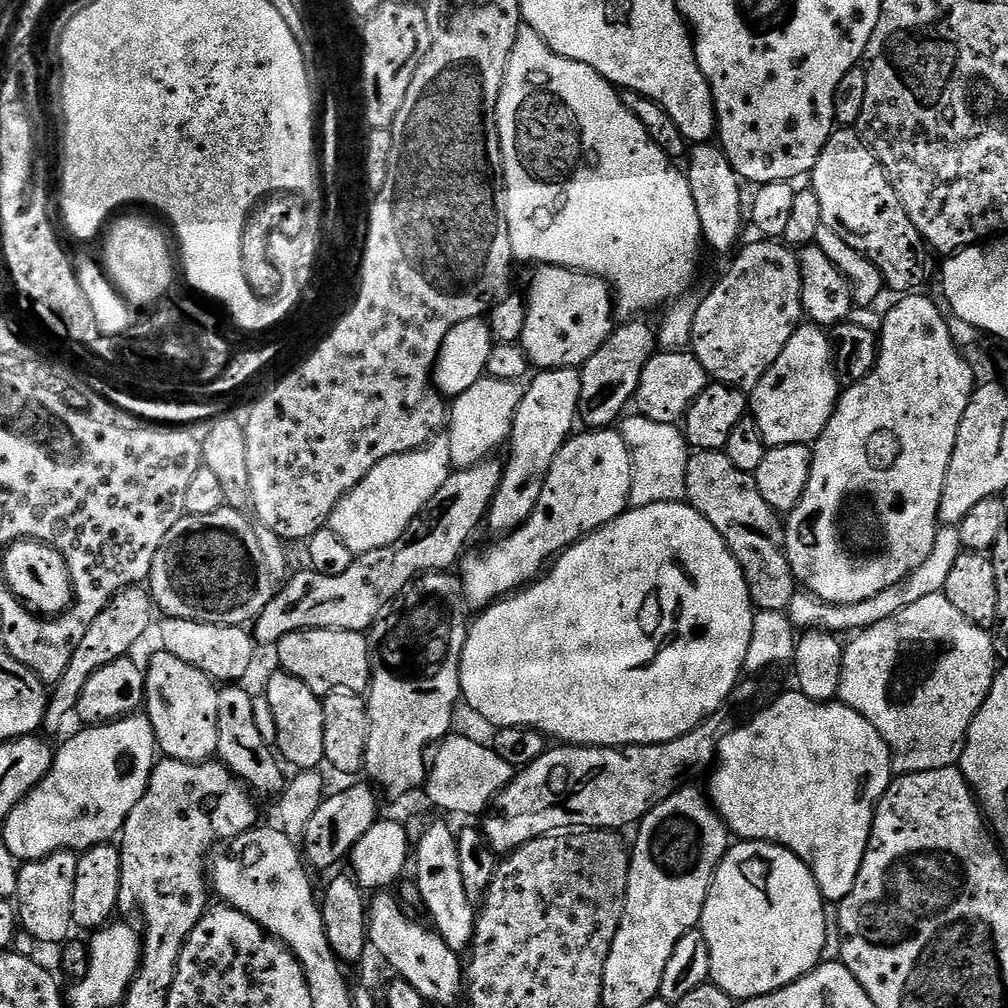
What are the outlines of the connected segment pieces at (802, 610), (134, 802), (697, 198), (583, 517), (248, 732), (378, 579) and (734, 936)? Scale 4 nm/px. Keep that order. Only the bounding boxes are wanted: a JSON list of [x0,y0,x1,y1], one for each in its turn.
[[786,526,962,634],[2,714,158,862],[686,143,746,253],[458,428,632,610],[216,682,286,797],[255,458,503,646],[698,840,826,1002]]

